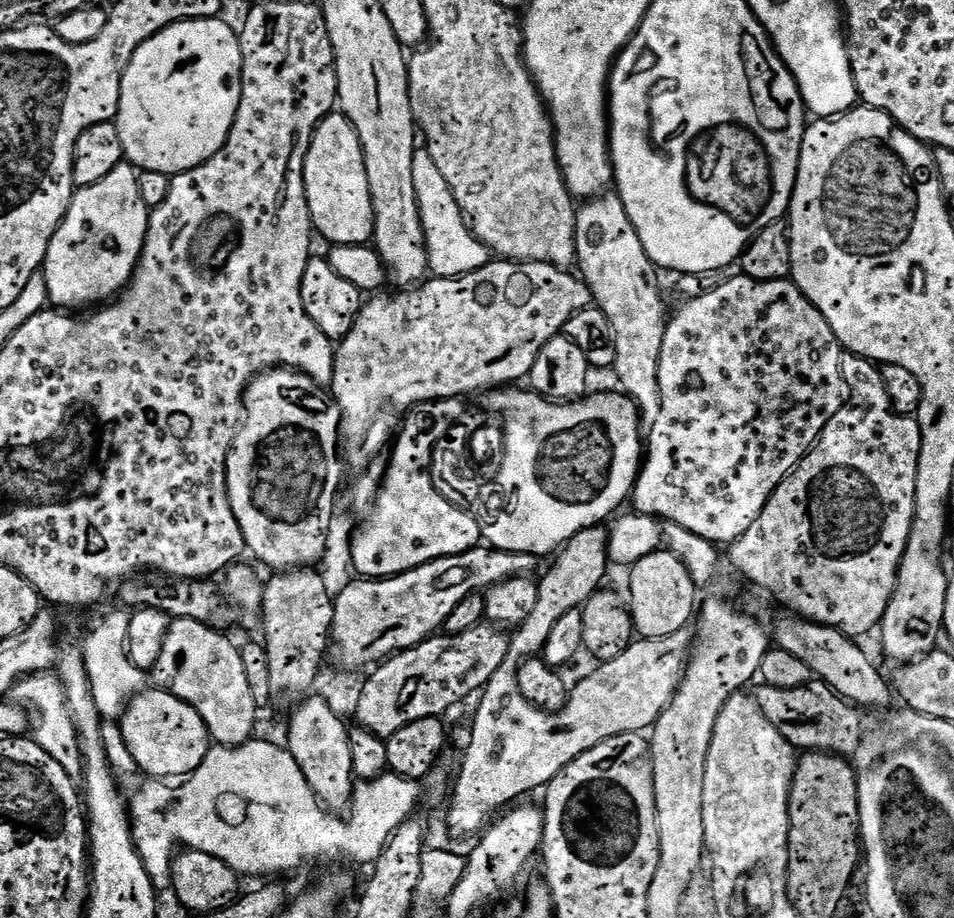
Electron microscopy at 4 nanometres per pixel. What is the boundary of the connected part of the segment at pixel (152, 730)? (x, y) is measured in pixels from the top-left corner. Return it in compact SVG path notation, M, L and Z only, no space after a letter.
M146 688L135 695L121 713L120 725L130 754L151 779L175 780L192 775L212 747L208 727L198 710L164 689Z

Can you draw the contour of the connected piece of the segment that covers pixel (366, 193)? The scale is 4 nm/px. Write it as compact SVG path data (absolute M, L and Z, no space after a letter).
M342 114L327 116L312 135L304 167L306 198L312 226L329 241L329 245L368 244L373 239L374 210L362 142L354 126Z

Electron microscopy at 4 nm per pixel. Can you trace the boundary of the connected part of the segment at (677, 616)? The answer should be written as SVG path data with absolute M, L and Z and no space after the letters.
M661 550L646 554L637 564L631 565L628 576L626 600L632 614L635 635L647 642L654 638L666 638L677 630L689 627L698 612L696 592L698 585L690 578L690 570L673 552Z

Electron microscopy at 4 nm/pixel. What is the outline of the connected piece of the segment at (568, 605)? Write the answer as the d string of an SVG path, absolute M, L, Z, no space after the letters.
M600 526L584 528L568 540L552 562L548 573L538 580L538 603L534 606L534 617L544 615L548 616L549 621L558 622L562 614L577 611L585 600L601 591L603 584L600 583L603 582L608 568L610 569L608 532Z

